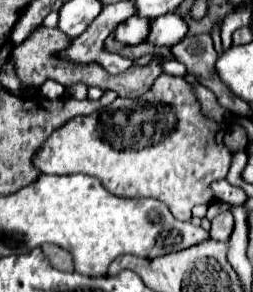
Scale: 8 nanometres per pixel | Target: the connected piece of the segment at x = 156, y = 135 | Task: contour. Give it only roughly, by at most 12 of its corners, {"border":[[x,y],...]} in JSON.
{"border":[[161,73],[33,157],[189,221],[229,171],[225,125]]}

